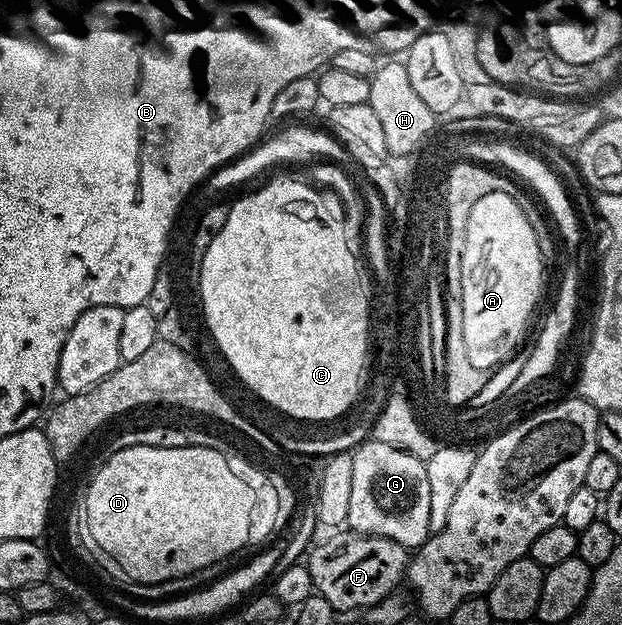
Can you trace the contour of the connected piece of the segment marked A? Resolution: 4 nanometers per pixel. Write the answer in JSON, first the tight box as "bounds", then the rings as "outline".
{"bounds":[461,193,546,373],"outline":[[[488,193],[470,212],[466,222],[465,249],[461,258],[462,326],[466,337],[466,355],[470,363],[478,370],[487,373],[500,367],[521,347],[524,331],[528,328],[528,319],[540,300],[540,287],[544,284],[546,264],[539,253],[538,238],[534,226],[526,222],[526,214],[518,206],[516,197],[510,194]]]}

